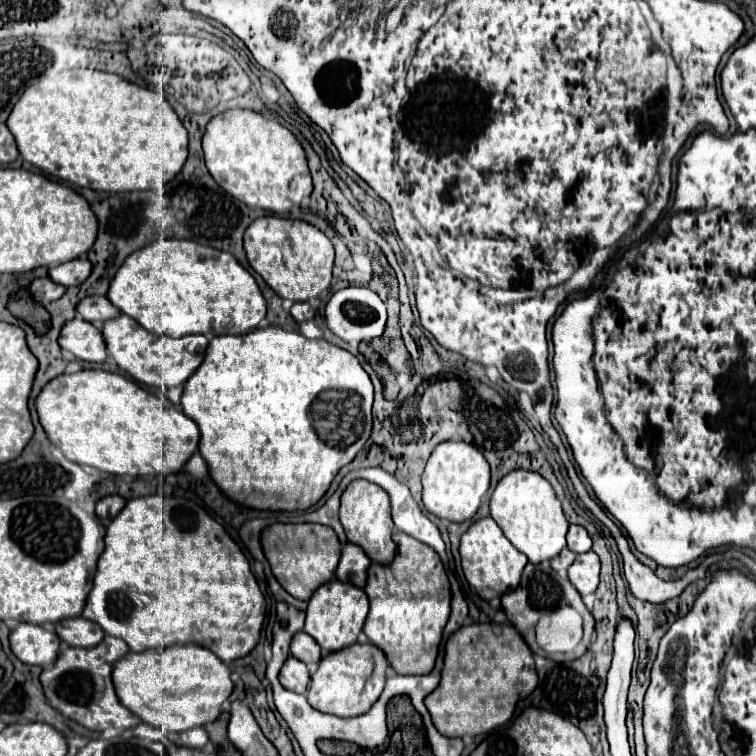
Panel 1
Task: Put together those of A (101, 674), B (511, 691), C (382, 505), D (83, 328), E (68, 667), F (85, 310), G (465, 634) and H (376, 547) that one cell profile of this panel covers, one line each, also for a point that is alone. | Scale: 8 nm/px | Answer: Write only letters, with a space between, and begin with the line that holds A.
A E
B G
C H
D
F

